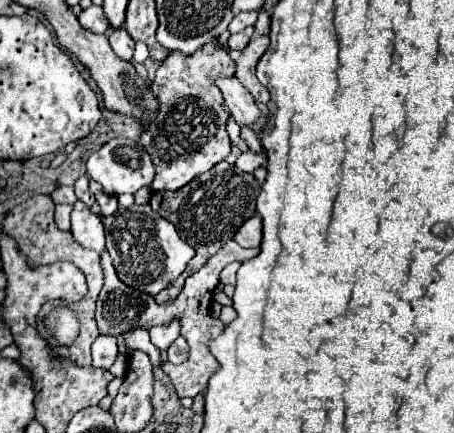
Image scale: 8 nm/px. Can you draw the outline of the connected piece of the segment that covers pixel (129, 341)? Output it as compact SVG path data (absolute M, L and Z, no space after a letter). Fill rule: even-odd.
M135 329L122 334L129 350L140 350L149 355L154 366L161 366L160 350L150 341L149 333L145 329Z

